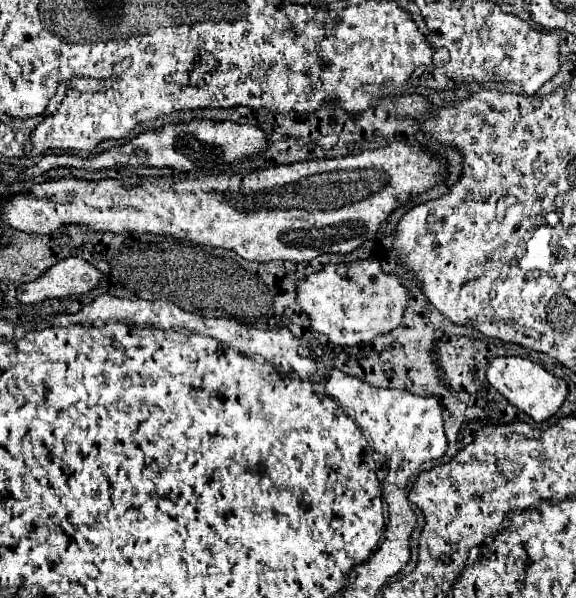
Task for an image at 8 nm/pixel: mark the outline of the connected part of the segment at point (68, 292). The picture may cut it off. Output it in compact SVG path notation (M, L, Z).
M64 258L52 266L52 270L44 272L34 282L22 284L16 290L16 298L24 304L36 304L46 298L64 298L64 296L78 296L92 290L98 280L100 272L90 266L82 258Z

